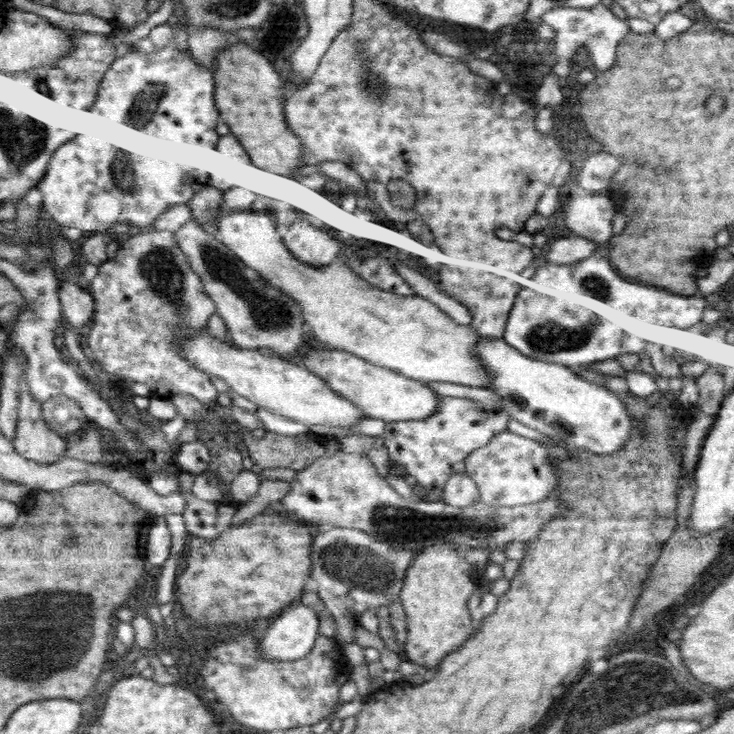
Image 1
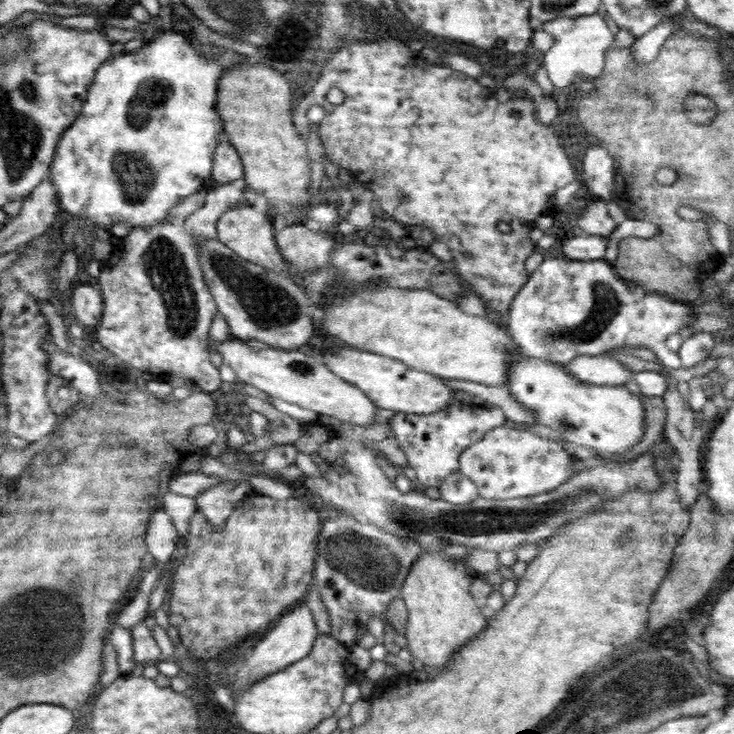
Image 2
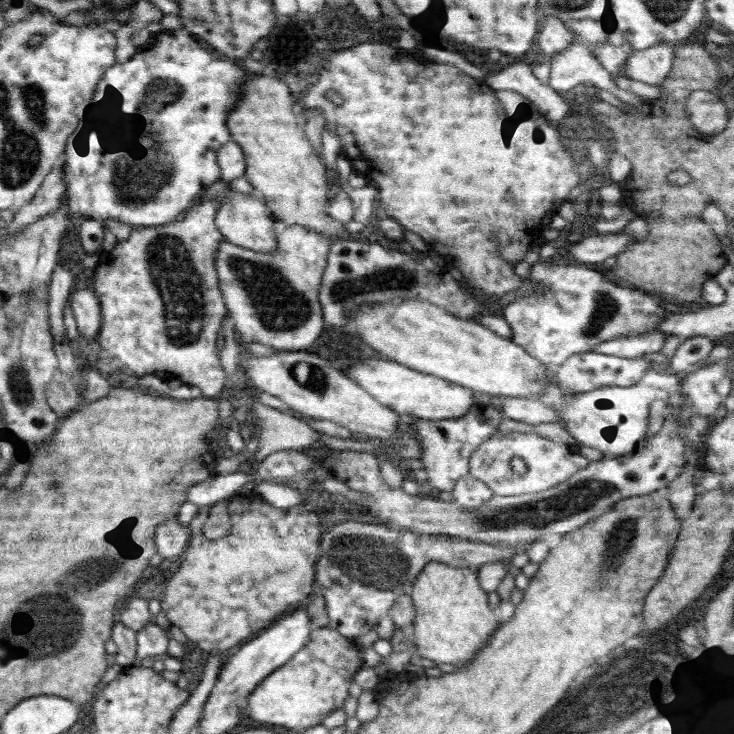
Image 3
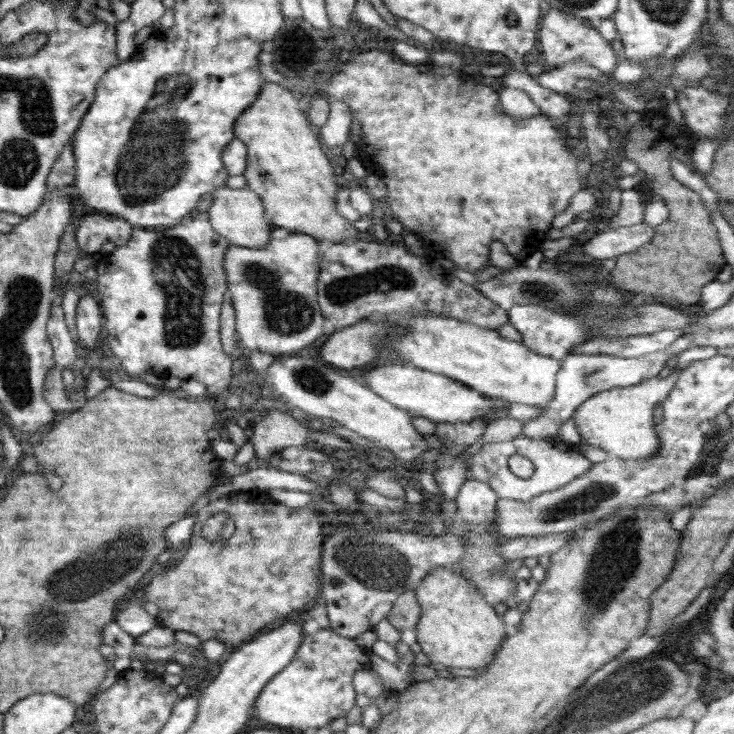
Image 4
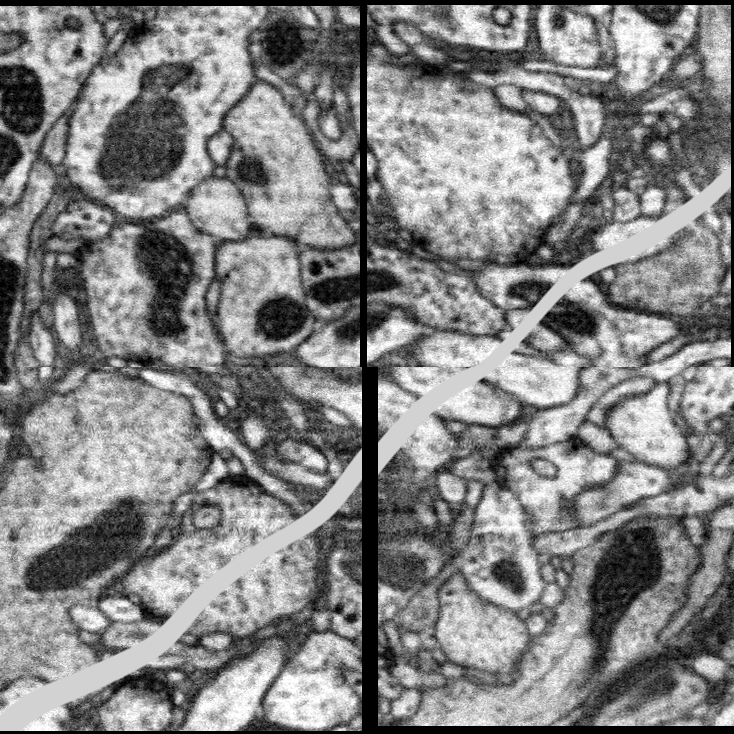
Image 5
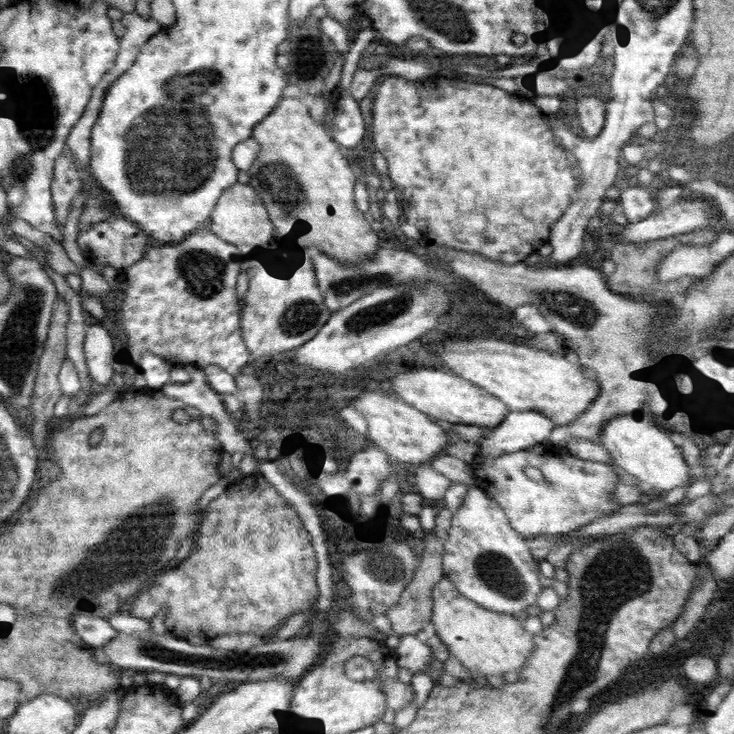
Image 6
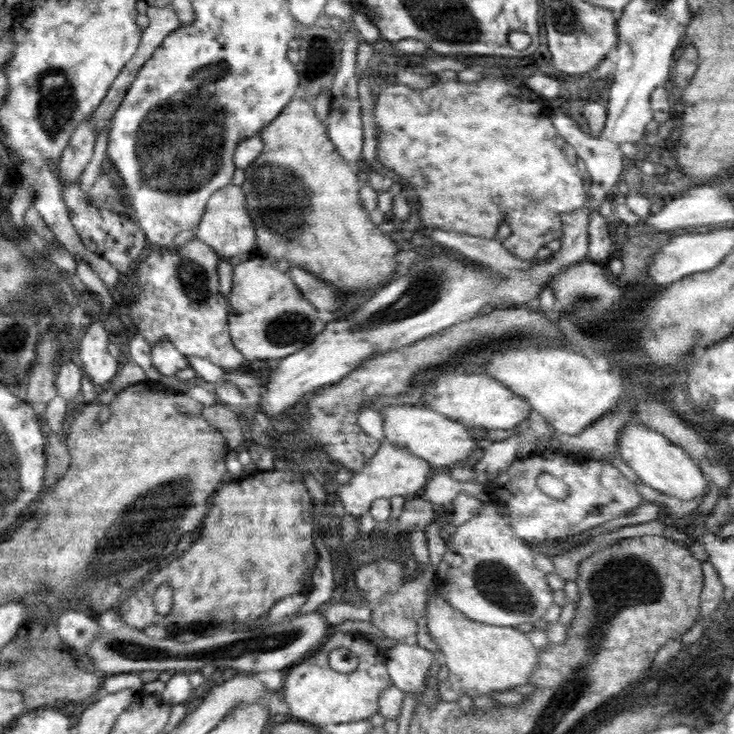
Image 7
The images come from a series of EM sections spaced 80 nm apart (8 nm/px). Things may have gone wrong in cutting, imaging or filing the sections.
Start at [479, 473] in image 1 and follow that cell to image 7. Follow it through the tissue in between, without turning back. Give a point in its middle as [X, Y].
[599, 493]

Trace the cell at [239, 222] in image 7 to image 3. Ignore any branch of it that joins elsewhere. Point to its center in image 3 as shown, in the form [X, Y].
[240, 219]

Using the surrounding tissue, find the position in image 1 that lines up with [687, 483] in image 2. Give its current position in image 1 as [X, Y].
[678, 490]

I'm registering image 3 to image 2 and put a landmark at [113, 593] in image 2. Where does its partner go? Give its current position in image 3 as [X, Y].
[119, 590]

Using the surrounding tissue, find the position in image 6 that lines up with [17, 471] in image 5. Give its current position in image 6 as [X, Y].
[33, 491]

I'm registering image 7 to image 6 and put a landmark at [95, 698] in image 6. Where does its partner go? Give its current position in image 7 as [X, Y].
[89, 707]

